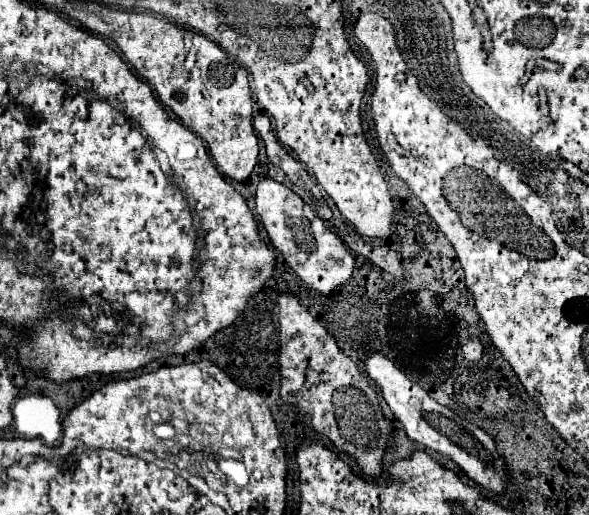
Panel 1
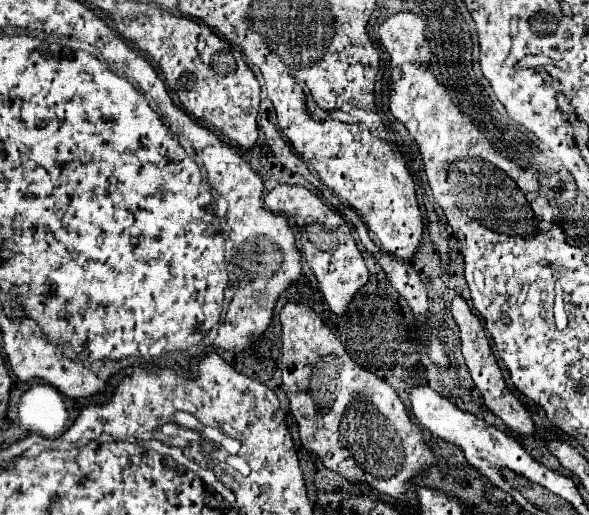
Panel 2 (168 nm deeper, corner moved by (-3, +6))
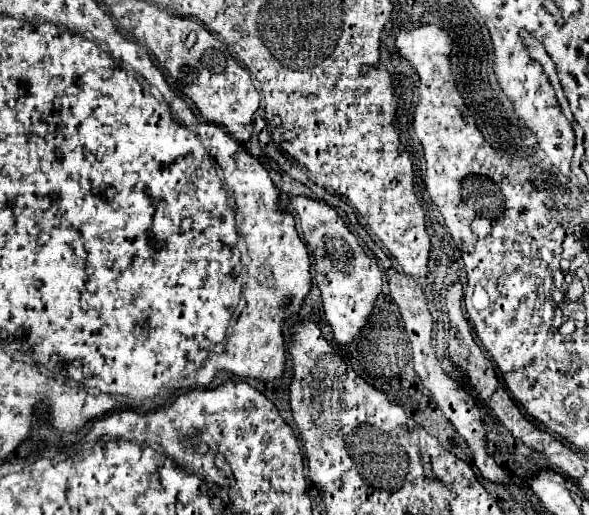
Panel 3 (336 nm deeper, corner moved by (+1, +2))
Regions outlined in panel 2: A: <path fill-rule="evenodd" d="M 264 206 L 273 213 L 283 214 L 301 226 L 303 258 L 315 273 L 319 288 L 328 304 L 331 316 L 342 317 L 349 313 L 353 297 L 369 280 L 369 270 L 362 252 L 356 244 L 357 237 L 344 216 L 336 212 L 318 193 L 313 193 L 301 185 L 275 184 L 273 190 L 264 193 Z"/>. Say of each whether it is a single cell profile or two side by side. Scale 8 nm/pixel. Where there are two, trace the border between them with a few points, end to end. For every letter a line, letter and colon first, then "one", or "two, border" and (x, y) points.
A: one

